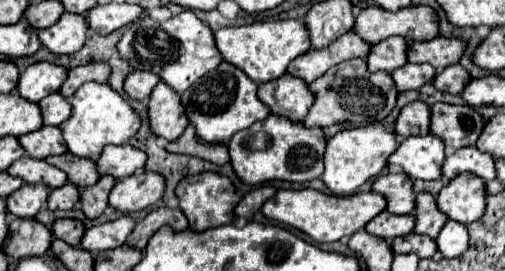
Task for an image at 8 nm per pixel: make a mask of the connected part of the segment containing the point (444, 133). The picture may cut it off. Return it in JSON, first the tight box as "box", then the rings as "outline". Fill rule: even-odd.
{"box":[430,102,484,150],"outline":[[[438,102],[430,112],[430,134],[438,136],[450,150],[474,146],[484,128],[484,118],[470,106]]]}

